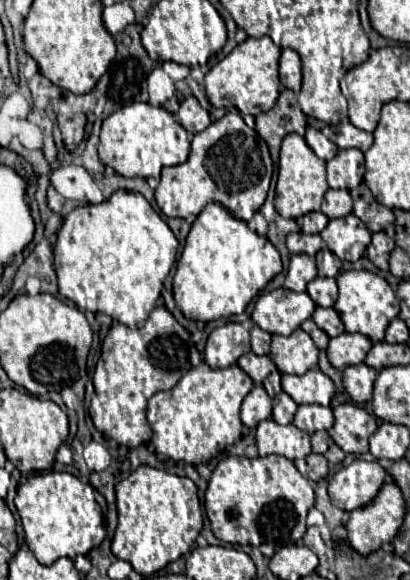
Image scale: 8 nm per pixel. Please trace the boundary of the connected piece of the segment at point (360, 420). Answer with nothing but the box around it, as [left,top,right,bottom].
[329,402,377,454]

